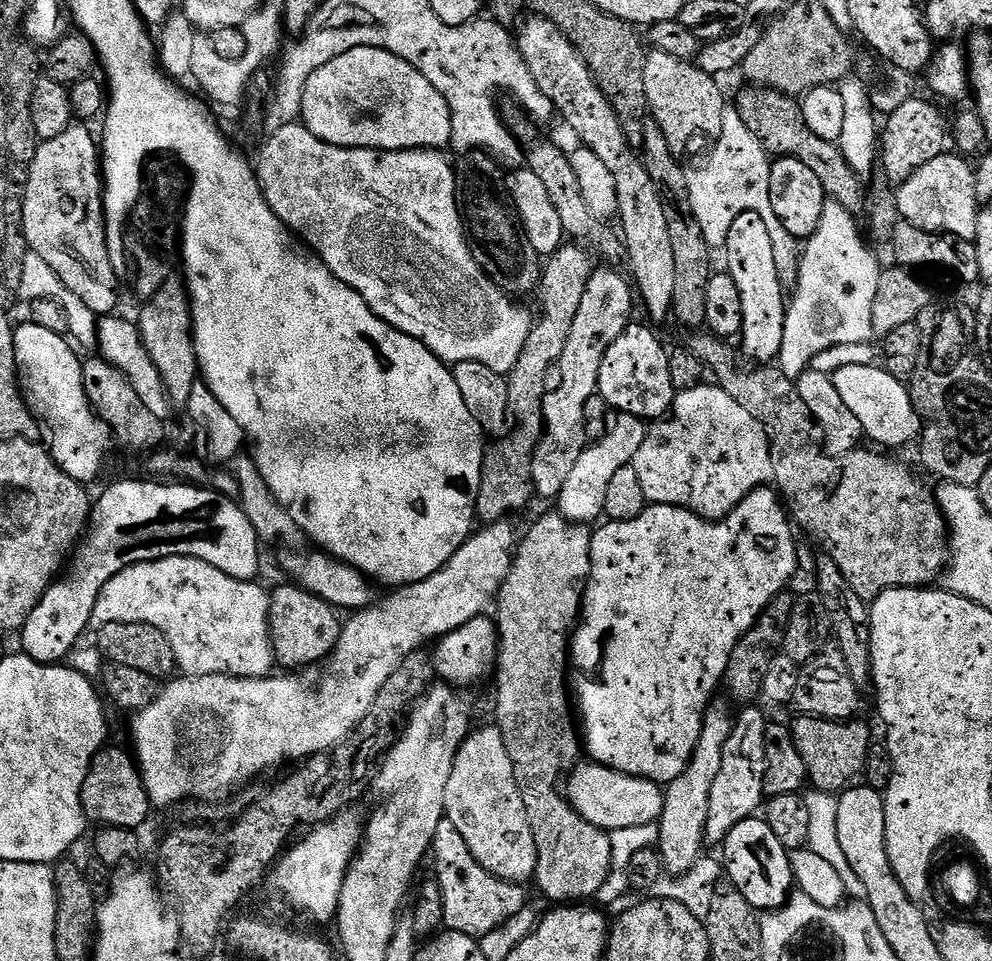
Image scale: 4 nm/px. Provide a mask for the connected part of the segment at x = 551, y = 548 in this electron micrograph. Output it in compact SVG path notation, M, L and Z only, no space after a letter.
M552 510L549 516L544 516L541 520L536 520L528 528L528 533L523 533L522 539L519 541L518 547L516 549L516 554L512 558L512 569L510 574L506 574L506 578L502 582L500 587L500 595L496 597L494 601L494 609L496 608L496 613L494 613L494 619L498 625L498 661L495 666L494 681L496 680L496 720L494 720L495 727L500 729L502 738L506 742L506 754L510 754L510 762L514 762L514 778L518 782L518 790L522 794L522 802L526 802L526 814L530 818L530 830L534 830L534 846L538 846L538 866L536 867L536 875L534 877L534 884L540 887L540 892L548 900L556 900L552 902L584 902L584 900L589 896L589 898L595 897L596 891L602 887L606 882L606 878L610 873L612 873L612 847L610 846L610 835L609 833L603 832L598 826L590 826L590 822L586 822L586 818L582 818L577 812L572 809L571 802L566 799L565 793L562 791L562 777L571 772L573 768L576 767L578 761L582 756L582 736L578 731L578 724L572 721L572 712L574 716L574 704L570 699L570 641L572 639L572 633L575 632L577 623L580 618L580 605L584 602L584 587L588 584L588 575L592 573L592 532L589 531L587 527L583 524L573 524L572 521L567 520L565 516L561 516L559 511Z

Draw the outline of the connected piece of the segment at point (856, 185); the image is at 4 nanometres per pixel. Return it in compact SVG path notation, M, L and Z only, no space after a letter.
M744 87L748 88L742 89L737 94L734 106L742 122L746 122L750 134L754 134L754 138L758 138L758 142L773 157L789 156L806 162L806 166L814 170L818 182L822 182L824 195L829 201L840 204L846 211L853 214L859 213L859 208L864 204L865 181L848 165L839 143L818 138L818 134L814 134L814 130L806 126L806 118L800 109L800 100L773 88Z

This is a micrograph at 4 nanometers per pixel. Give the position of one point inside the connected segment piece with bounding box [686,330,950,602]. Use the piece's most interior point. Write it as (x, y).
(881, 526)

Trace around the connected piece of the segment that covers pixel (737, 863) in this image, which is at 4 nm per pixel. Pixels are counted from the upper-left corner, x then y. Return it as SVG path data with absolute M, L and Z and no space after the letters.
M753 818L738 822L730 834L726 834L722 845L724 868L728 871L727 883L750 902L750 906L767 914L774 908L780 908L793 895L792 857L789 849L778 842L774 830L762 818Z

